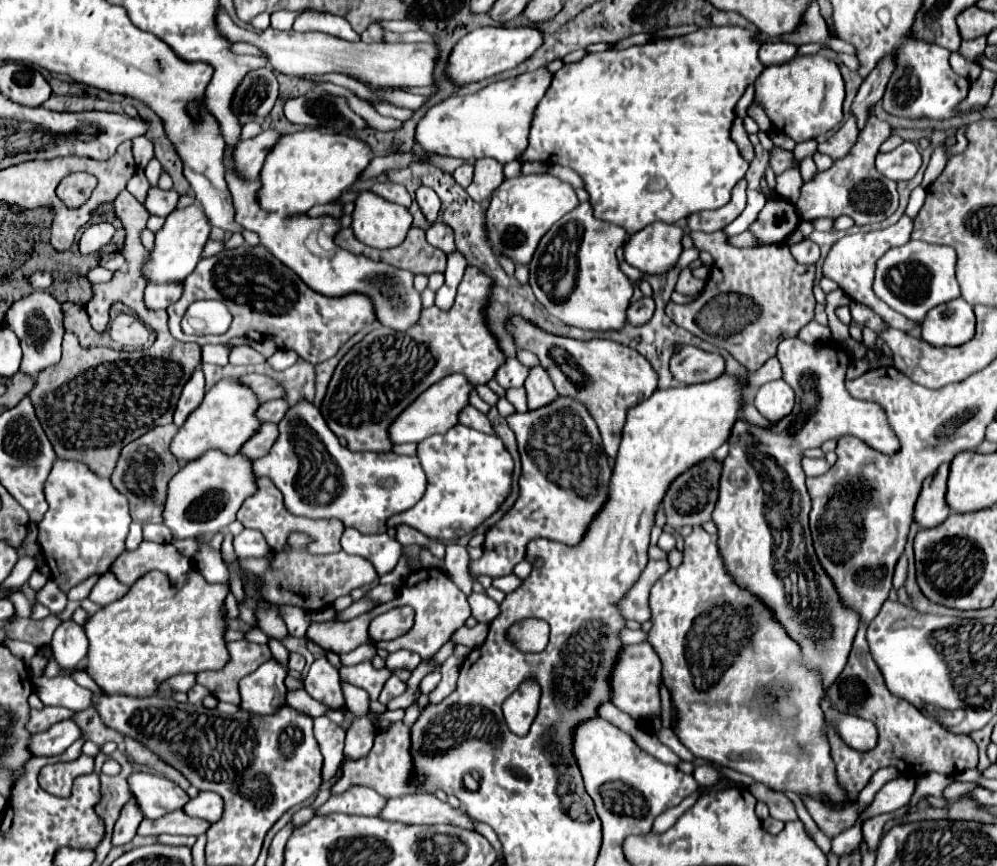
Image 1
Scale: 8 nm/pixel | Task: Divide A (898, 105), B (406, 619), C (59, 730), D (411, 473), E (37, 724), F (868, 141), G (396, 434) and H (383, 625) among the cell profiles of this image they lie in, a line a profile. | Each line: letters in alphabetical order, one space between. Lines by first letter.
A
B H
C
D
E
F
G

